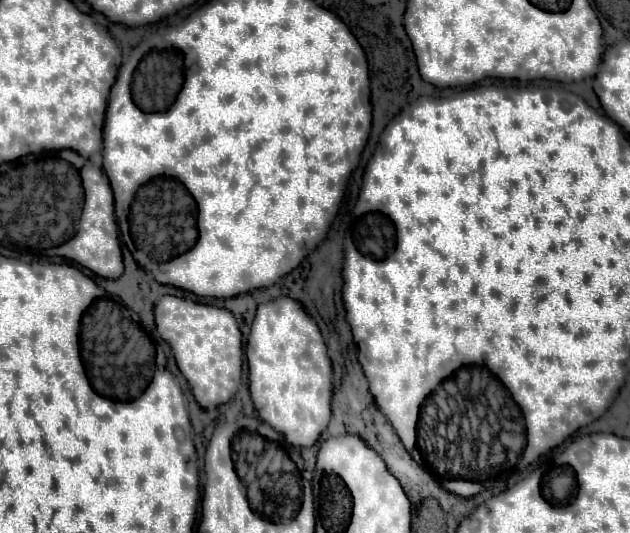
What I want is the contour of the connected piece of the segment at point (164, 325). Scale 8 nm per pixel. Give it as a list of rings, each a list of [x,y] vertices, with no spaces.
[[[162,297],[154,307],[158,335],[170,345],[180,373],[190,383],[192,395],[202,409],[228,403],[242,375],[242,333],[230,311],[200,305],[190,299]]]

